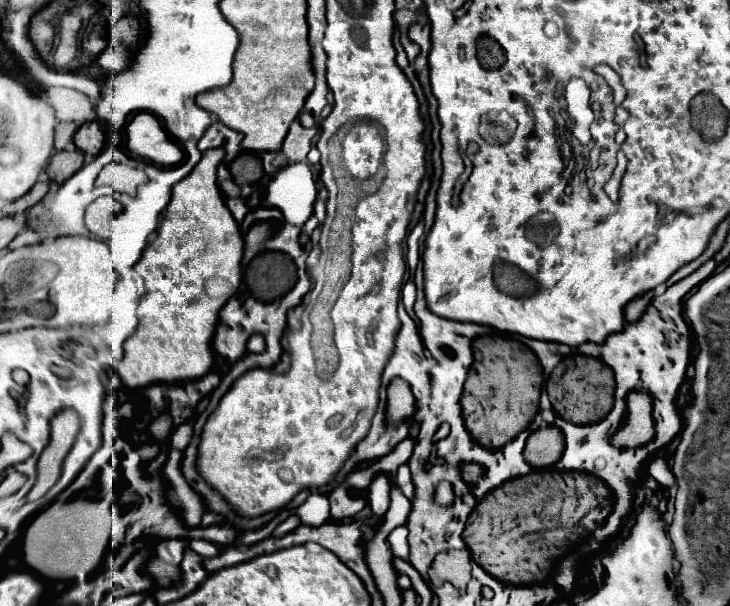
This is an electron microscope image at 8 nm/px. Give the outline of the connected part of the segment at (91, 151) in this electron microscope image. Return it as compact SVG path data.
M97 120L93 122L85 122L77 132L75 132L75 146L79 150L83 150L89 156L97 156L101 154L101 150L105 148L105 128L101 126Z

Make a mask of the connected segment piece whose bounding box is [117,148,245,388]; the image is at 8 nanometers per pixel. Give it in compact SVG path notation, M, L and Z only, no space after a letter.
M223 148L203 152L203 158L193 168L193 172L185 180L175 184L173 198L163 212L157 238L151 244L153 250L145 250L141 260L135 264L135 272L145 282L145 294L137 308L137 330L125 340L125 356L117 366L117 374L121 376L125 386L145 388L155 382L179 384L187 380L199 380L213 366L215 352L211 340L219 322L219 310L241 284L241 258L245 248L239 226L225 206L225 200L217 186L217 166L223 156Z

